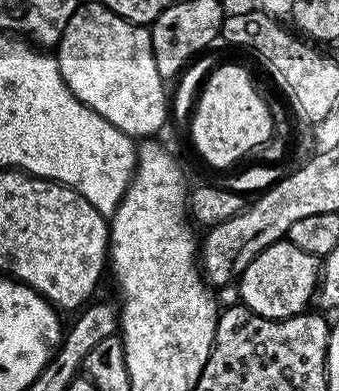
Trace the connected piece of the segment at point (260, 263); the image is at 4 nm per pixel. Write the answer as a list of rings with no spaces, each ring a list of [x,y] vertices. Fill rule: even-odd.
[[[277,240],[268,250],[256,254],[236,281],[241,303],[269,320],[301,316],[311,307],[318,290],[319,257],[300,250],[290,240]]]

